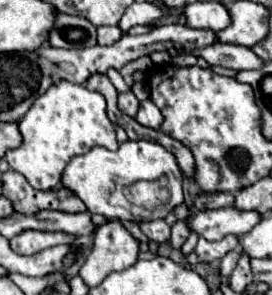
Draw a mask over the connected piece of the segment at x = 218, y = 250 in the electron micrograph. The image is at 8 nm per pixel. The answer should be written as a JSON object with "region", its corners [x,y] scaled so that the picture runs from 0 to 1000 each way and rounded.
{"region":[[[838,797],[838,803],[809,810],[809,817],[757,817],[750,803],[735,803],[713,858],[728,864],[735,885],[779,892],[779,885],[816,878],[853,844],[882,844],[882,824],[875,824],[875,810],[860,797]]]}

